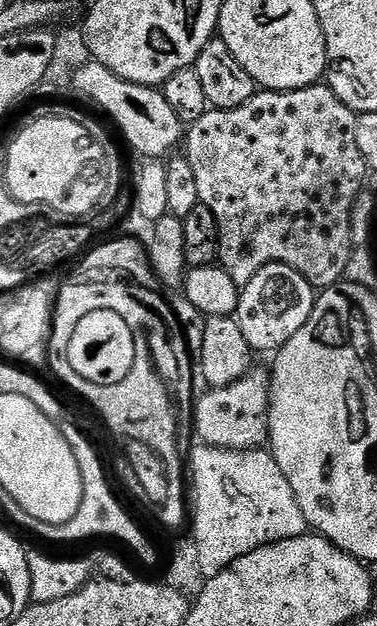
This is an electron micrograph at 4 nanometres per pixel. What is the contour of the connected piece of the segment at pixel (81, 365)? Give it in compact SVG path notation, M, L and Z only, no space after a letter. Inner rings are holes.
M98 310L88 314L88 318L80 318L80 322L74 327L72 342L68 342L66 358L72 369L88 382L100 386L116 386L128 378L129 371L132 370L136 353L134 338L136 332L119 314L110 310Z

